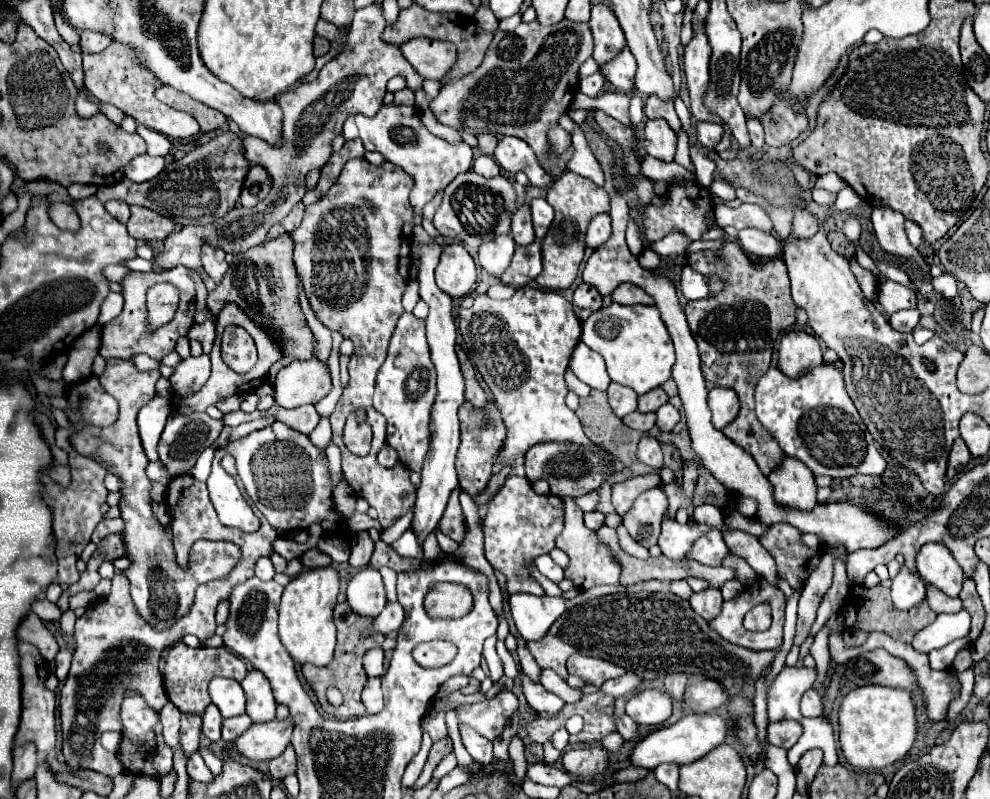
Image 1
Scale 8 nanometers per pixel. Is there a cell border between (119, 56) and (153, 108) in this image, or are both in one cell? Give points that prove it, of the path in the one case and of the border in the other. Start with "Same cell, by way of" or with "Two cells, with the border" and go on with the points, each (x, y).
Same cell, by way of (139, 83)

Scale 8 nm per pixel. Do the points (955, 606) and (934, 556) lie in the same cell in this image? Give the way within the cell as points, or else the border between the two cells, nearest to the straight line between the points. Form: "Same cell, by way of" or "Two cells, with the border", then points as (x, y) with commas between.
Two cells, with the border (924, 581), (936, 586), (936, 588), (940, 589), (942, 592), (944, 592), (944, 594), (946, 594), (946, 596), (949, 596), (950, 598), (959, 598)

